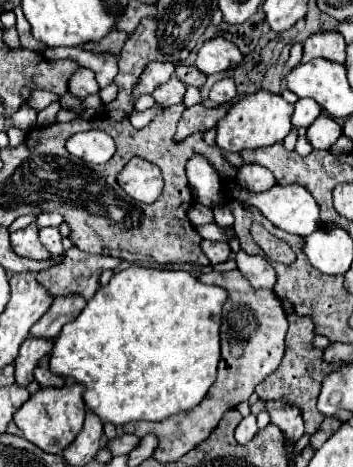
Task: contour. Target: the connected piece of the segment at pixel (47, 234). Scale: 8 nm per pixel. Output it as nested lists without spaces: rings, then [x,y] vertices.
[[[41,228],[41,230],[39,230],[39,240],[41,240],[41,244],[43,244],[53,256],[63,254],[61,236],[59,236],[59,230],[57,230],[57,228]]]

